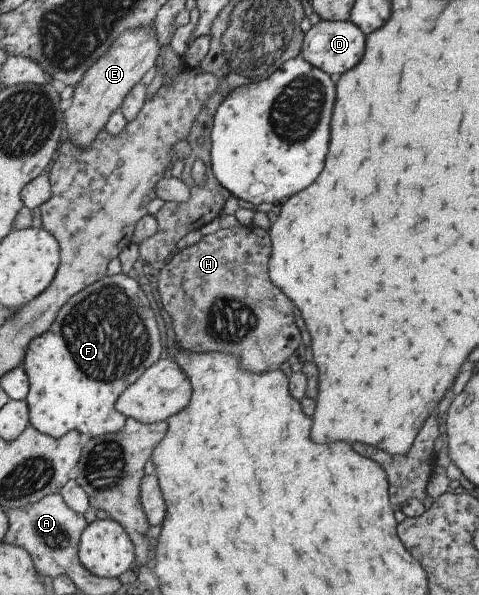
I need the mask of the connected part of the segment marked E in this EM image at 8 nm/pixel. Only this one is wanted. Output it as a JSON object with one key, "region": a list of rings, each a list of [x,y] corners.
{"region":[[[149,26],[123,32],[113,40],[111,48],[83,74],[79,83],[74,85],[71,105],[62,112],[67,138],[73,146],[91,146],[97,132],[105,128],[107,118],[120,108],[125,94],[141,81],[149,68],[156,65],[158,47],[155,34],[155,29]]]}

